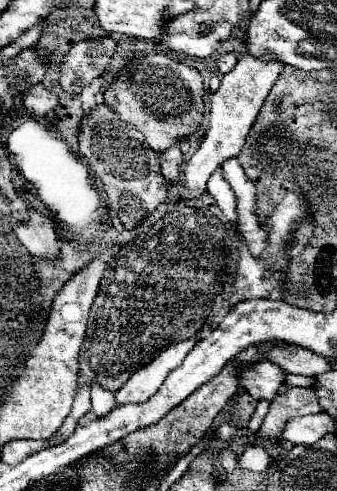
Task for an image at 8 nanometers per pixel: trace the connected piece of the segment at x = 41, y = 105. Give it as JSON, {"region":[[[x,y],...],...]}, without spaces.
{"region":[[[36,83],[24,93],[24,107],[34,117],[44,117],[48,111],[52,111],[58,105],[56,93],[48,91],[42,83]]]}

